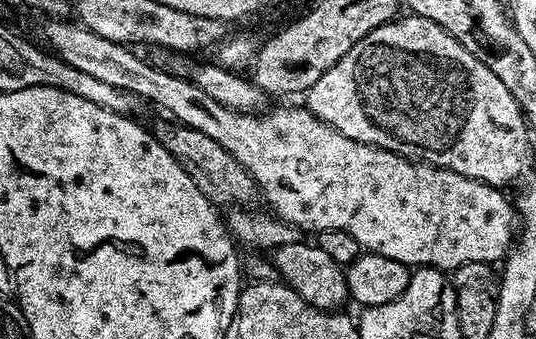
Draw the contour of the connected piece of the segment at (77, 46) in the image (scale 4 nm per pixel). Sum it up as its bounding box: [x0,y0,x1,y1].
[35,17,514,273]

